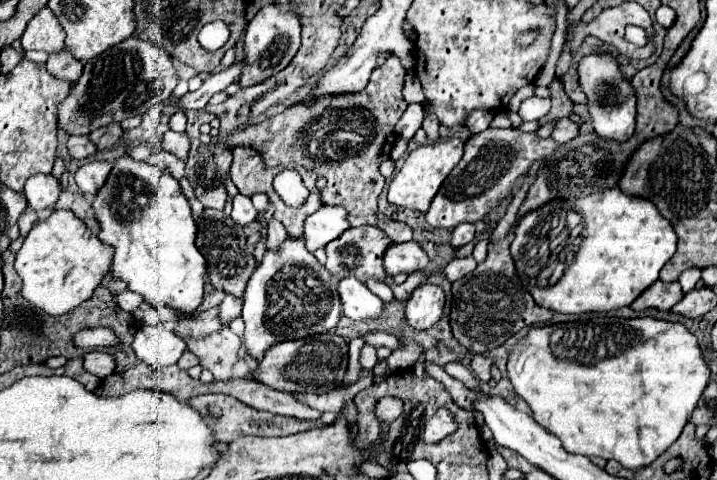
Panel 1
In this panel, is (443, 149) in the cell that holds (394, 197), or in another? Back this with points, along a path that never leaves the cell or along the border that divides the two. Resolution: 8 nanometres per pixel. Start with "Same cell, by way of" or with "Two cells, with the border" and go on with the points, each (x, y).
Same cell, by way of (416, 167)

